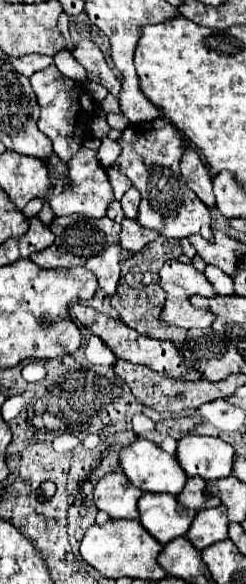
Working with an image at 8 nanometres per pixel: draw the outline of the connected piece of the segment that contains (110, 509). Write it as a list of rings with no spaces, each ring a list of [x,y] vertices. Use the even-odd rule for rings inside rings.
[[[122,472],[106,474],[94,488],[94,502],[98,510],[110,518],[138,518],[138,498],[142,492],[130,486],[130,480]]]

